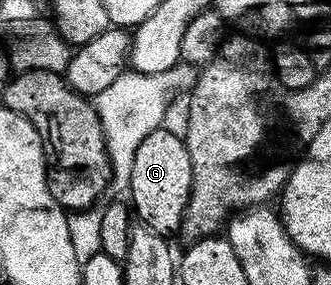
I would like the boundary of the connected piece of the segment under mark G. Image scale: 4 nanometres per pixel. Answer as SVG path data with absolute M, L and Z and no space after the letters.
M160 128L145 136L137 147L134 157L130 205L133 214L142 225L164 236L174 235L187 212L187 201L191 191L191 161L187 143L168 128Z

